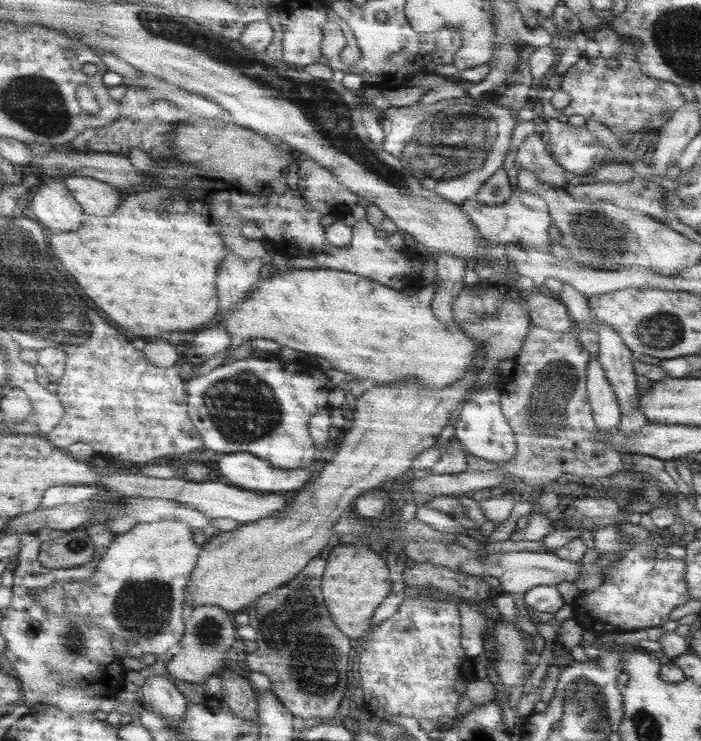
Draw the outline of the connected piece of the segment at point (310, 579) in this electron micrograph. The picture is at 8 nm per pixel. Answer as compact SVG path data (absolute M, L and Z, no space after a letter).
M327 558L311 560L295 580L255 602L257 616L249 626L257 632L259 650L251 656L243 656L251 674L267 674L273 680L271 692L299 722L309 718L337 718L341 700L349 688L349 654L353 652L353 644L349 636L337 628L325 604L321 580L323 572L327 572L327 564Z

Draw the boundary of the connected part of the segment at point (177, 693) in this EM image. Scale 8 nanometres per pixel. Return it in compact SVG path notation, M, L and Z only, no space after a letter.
M151 676L145 680L141 688L145 698L143 702L145 708L163 712L169 720L175 720L175 724L183 722L189 710L189 702L173 680L169 680L167 676Z

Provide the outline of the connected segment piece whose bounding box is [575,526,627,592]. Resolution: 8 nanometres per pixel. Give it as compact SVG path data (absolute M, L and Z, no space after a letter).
M617 526L599 528L597 532L591 532L595 538L595 550L587 550L581 564L581 574L575 580L575 586L579 592L591 592L603 584L603 564L597 562L599 554L617 554L627 548L627 540L619 538Z

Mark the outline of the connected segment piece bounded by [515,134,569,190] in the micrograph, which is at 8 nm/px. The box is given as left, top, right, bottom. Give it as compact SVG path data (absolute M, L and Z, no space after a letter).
M531 134L529 138L525 138L525 142L519 146L515 162L519 162L521 170L533 172L541 182L547 182L557 190L567 190L569 174L555 160L553 152L549 150L547 138L541 138L541 134Z

